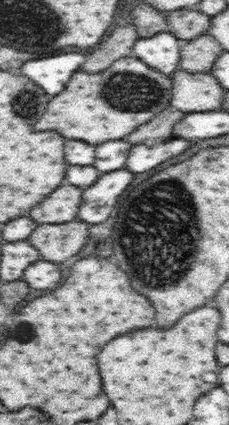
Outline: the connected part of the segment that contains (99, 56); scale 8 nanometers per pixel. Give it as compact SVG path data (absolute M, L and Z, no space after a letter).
M117 26L107 40L85 52L85 62L81 64L81 70L95 74L108 69L119 58L133 57L133 44L137 38L139 36L133 26Z

